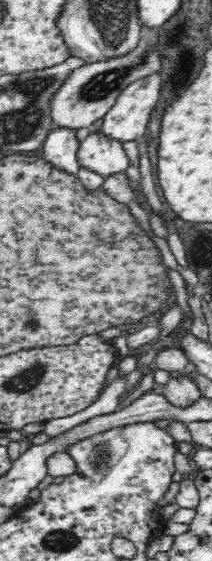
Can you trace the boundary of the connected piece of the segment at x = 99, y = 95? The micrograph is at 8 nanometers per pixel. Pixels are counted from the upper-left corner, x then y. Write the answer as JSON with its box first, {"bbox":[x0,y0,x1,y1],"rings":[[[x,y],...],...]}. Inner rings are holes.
{"bbox":[48,27,160,131],"rings":[[[142,27],[141,41],[132,52],[115,59],[92,64],[84,63],[84,66],[70,72],[68,78],[62,82],[62,86],[48,100],[52,129],[64,127],[77,131],[83,126],[90,126],[96,120],[101,119],[114,106],[118,95],[126,86],[142,77],[158,73],[160,57],[157,53],[157,34],[158,29]]]}

